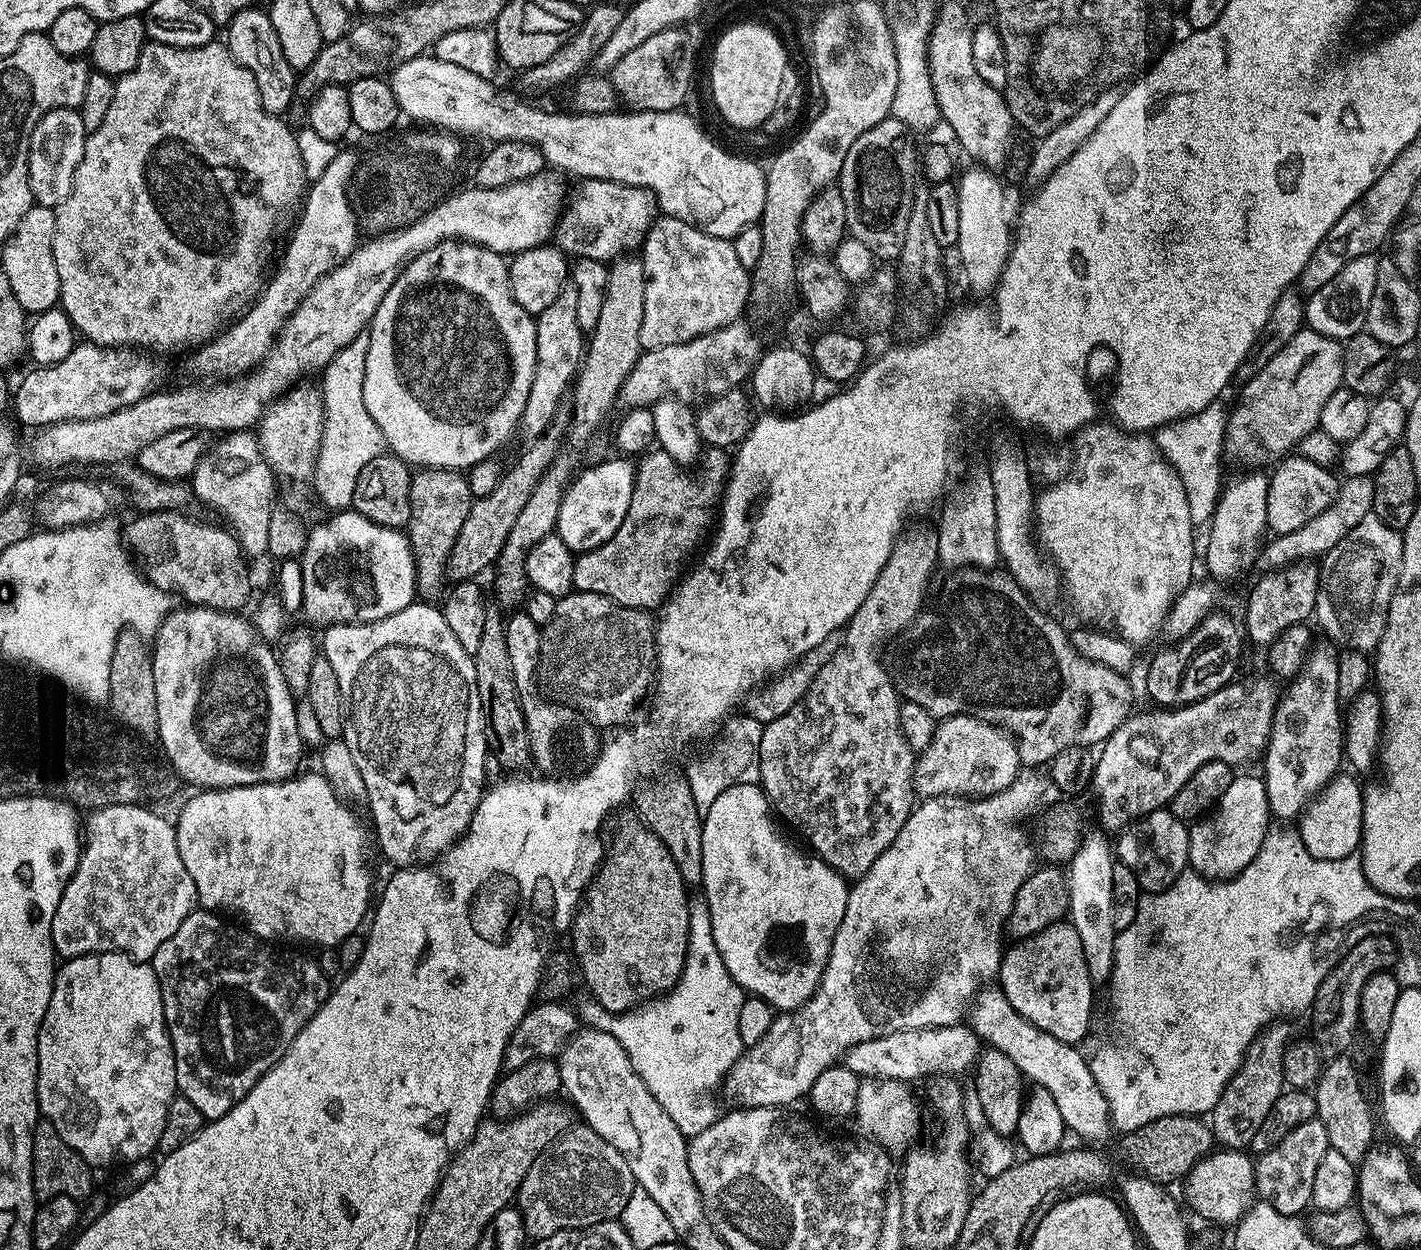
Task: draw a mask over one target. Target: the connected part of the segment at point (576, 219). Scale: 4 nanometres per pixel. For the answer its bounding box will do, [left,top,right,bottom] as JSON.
[554,180,658,262]

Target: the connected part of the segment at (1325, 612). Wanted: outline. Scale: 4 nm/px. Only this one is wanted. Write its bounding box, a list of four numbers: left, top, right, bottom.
[1314,516,1404,653]

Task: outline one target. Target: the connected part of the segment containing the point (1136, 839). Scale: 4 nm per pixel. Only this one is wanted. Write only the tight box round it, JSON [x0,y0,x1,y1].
[1114,811,1189,893]

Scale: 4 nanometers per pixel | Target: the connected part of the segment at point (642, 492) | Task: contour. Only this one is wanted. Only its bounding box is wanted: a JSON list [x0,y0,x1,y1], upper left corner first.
[572,447,730,610]

